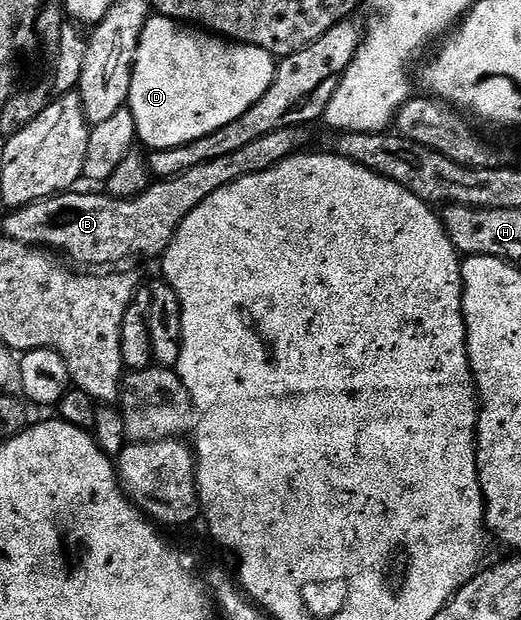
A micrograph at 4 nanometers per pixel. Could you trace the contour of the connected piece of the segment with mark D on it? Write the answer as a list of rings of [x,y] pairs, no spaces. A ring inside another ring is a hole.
[[[148,16],[135,51],[133,78],[126,102],[133,114],[138,143],[144,144],[142,147],[147,150],[176,148],[197,142],[197,138],[205,138],[221,130],[221,126],[229,126],[229,122],[237,122],[237,118],[269,90],[276,67],[276,57],[252,44],[236,44],[167,16]]]

